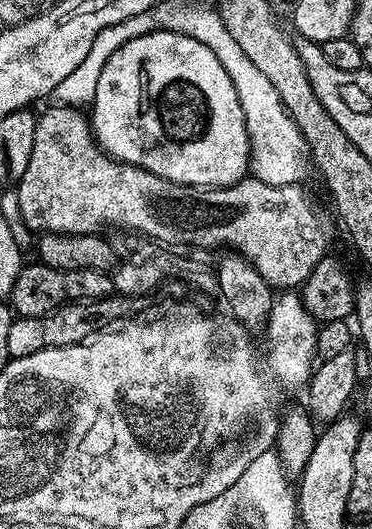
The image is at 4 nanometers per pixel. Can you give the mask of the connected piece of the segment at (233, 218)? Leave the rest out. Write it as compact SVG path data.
M51 105L44 115L38 116L33 154L29 156L25 177L21 177L17 184L19 215L24 225L34 233L90 235L103 229L99 227L111 227L142 233L148 240L162 245L176 243L174 246L179 249L185 249L185 246L223 247L219 249L230 249L244 255L272 289L302 288L317 261L321 261L329 251L327 231L303 189L293 183L280 187L265 185L265 181L254 177L245 177L228 187L194 187L174 183L137 165L111 158L96 143L90 118L80 108L58 105Z

